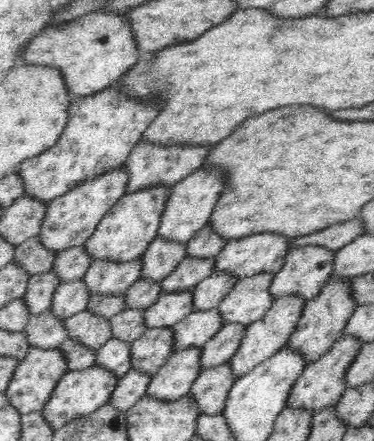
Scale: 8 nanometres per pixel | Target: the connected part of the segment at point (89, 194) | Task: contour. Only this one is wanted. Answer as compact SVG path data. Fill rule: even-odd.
M120 166L76 185L76 188L62 196L53 198L46 206L46 216L40 226L38 234L40 243L46 245L51 252L57 253L84 245L86 240L92 236L104 214L126 194L126 184L128 184L128 171Z

